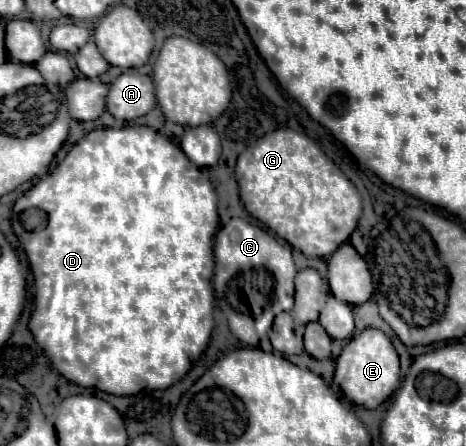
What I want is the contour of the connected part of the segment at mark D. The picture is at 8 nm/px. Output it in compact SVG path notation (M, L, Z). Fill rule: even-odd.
M124 126L124 128L96 128L88 132L82 140L74 144L74 148L66 154L66 158L56 166L54 172L50 172L46 178L42 178L38 184L34 184L22 200L36 202L36 208L48 210L48 226L42 232L30 232L22 234L22 246L28 254L30 268L34 274L34 288L36 288L36 300L34 300L34 312L30 318L30 332L36 340L36 344L48 354L54 368L70 382L86 388L98 388L102 392L114 394L114 396L132 396L140 390L164 390L178 380L184 378L184 374L190 370L190 366L202 356L208 340L211 339L214 320L212 320L212 272L214 272L214 254L212 254L212 238L216 235L220 220L216 212L216 192L210 184L210 180L204 176L204 172L196 170L186 154L164 138L160 132L148 128L148 126Z

